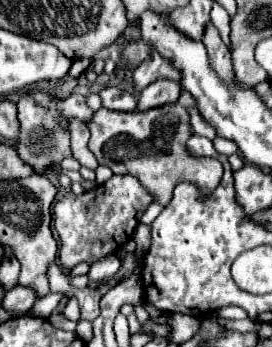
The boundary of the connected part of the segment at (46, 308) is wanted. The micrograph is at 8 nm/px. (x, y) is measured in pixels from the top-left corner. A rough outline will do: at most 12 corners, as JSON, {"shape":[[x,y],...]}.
{"shape":[[48,292],[30,310],[32,316],[48,318],[66,294]]}

